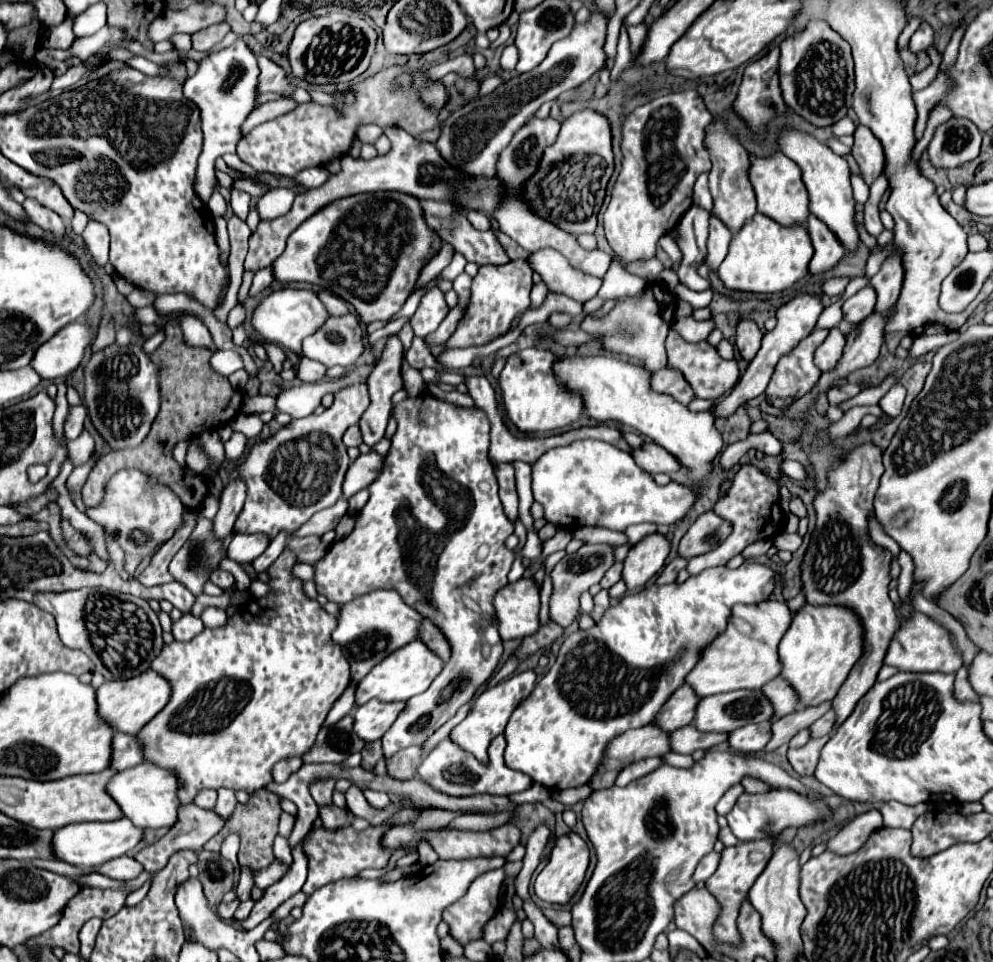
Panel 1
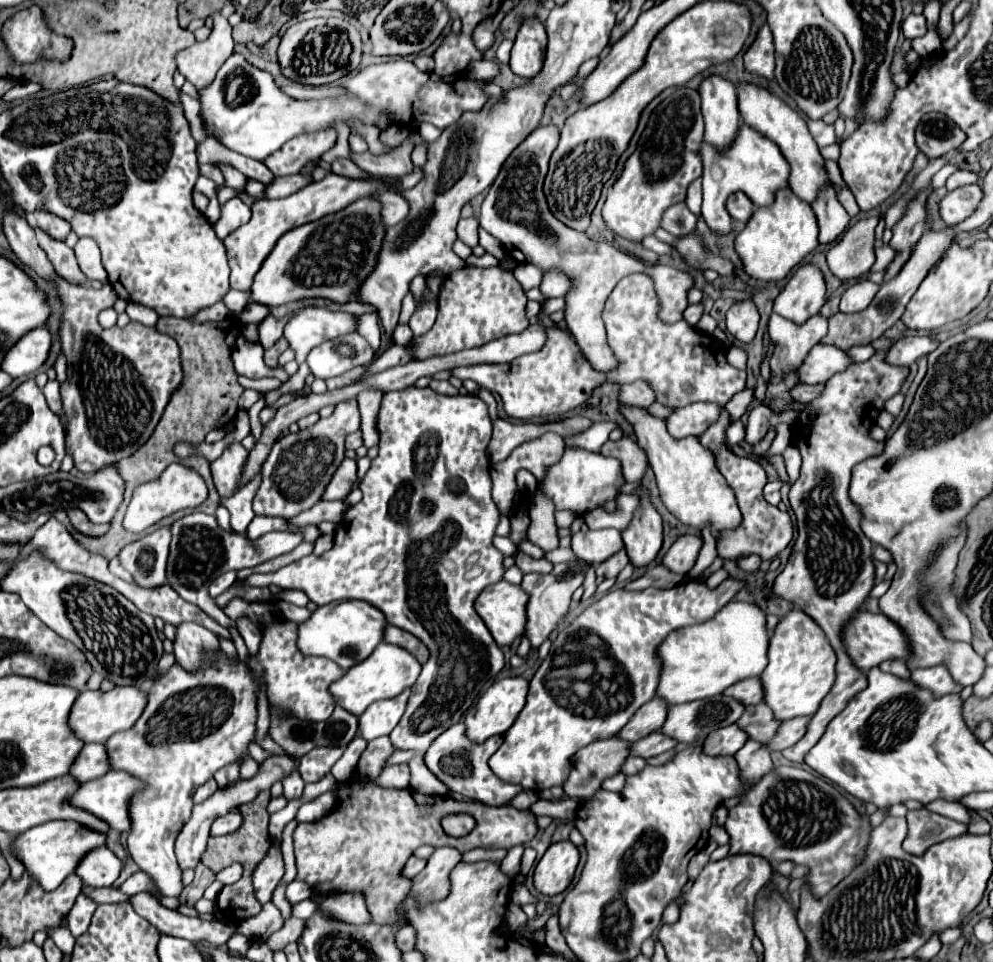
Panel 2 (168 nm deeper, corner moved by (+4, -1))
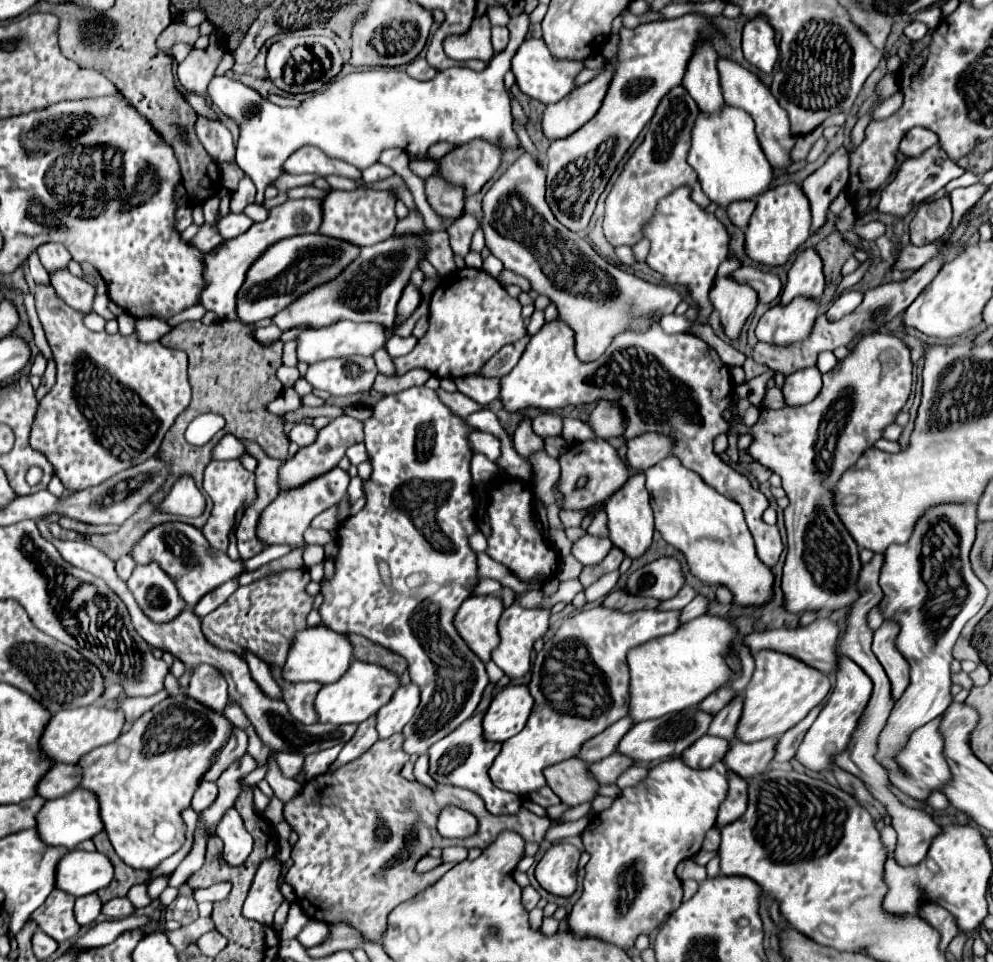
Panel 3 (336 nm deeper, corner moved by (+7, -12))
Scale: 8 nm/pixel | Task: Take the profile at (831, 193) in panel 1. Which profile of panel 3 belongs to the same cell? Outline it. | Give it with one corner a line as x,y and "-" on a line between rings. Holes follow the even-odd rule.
719,60
717,62
717,70
721,74
721,90
723,90
723,98
727,106
733,108
743,108
753,120
755,120
755,132
759,138
759,144
767,156
767,160
771,162
773,168
777,170
785,170
791,166
791,150
795,146
795,136
791,134
791,124
787,118
787,112
779,106
779,102
775,100
775,96
769,92
769,88
749,70
745,70
743,66
731,62
731,60

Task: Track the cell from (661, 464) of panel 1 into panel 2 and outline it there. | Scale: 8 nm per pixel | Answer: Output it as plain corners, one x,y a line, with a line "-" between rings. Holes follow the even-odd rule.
622,437
618,441
606,441
600,447
600,453
604,457
616,457
622,463
622,477
624,481
638,483
648,467
648,457
644,449
632,441
630,437

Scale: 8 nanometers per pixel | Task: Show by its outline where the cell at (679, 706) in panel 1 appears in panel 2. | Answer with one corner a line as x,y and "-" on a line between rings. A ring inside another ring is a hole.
658,697
646,701
646,705
642,705
642,709
638,709
638,713
634,713
634,717
630,717
630,721
618,731
618,739
622,741
638,741
646,735
650,735
652,731
658,731
666,719
666,709
668,705
664,701
660,701

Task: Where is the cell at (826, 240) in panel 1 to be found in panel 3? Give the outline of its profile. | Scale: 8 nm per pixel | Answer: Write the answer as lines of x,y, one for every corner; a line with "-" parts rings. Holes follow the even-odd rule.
841,148
833,156
829,156
829,160
819,170
815,170
811,176
803,180
801,188
811,202
813,232
819,232
823,228
823,224
827,222
831,202
845,190
849,176
847,168
849,168
849,152
847,148

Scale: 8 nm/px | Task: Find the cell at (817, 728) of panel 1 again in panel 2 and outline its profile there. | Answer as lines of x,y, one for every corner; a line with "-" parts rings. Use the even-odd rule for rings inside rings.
796,717
796,719
784,721
778,727
776,735
768,743
764,743
764,745
768,747
768,751
782,751
782,749
794,745
806,733
808,721
810,721
810,717

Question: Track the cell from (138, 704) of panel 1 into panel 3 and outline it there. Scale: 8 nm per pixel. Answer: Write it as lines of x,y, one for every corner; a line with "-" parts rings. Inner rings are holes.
91,704
91,706
73,708
73,710
63,710
63,712
53,714
53,718
49,720
45,734
43,734
43,740
41,740
41,748
55,762
77,764
93,748
103,746
103,744
111,744
121,734
123,724
125,724
125,714
119,708
109,710
107,706

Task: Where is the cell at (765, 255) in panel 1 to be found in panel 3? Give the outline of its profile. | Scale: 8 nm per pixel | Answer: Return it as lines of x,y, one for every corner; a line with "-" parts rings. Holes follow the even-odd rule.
781,184
757,200
757,208
751,216
745,232
745,254
763,266
783,266
793,252
797,252
811,236
811,212
807,196
803,196
797,184

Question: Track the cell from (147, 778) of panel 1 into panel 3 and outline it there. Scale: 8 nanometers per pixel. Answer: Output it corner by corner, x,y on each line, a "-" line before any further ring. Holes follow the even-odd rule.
77,788
73,792
69,792
67,796
49,800
39,816
37,816
37,830
41,840
45,840
51,846
65,846
69,850
75,850
75,846
83,840
93,838
95,834
103,832
103,820
101,820
101,810
99,810
99,798
95,796
95,792
85,790
85,788

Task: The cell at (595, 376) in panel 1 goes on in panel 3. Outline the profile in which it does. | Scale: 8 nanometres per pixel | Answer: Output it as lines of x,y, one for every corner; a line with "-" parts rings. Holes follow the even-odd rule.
677,456
663,458
657,466
651,466
645,470
647,476
647,490
653,498
653,516
655,516
655,528
661,532
661,536
681,550
687,556
691,574
695,574
705,584
725,584
733,592
733,602
739,606
755,606
763,604
771,598
773,588
773,574
771,570
757,558
751,532
743,520
743,510
737,502
721,496
715,488
711,488
699,474
685,468

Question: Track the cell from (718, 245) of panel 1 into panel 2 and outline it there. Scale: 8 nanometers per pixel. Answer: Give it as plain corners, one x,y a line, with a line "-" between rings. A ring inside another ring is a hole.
740,125
738,135
730,143
728,149
716,149
714,145
702,141
700,147
702,157
702,185
704,185
704,203
702,203
702,217
706,225
718,233
724,235
732,231
732,218
726,209
726,197
730,193
742,191
750,197
750,201
756,207
770,205
774,201
774,193
782,187
788,187
788,175
790,167
786,159
782,157
778,145
774,145
770,139
762,137
756,129
750,129
748,125

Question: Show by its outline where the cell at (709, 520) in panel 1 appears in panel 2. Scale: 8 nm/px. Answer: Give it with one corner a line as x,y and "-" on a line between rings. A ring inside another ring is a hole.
684,535
684,537
678,537
672,547
668,549
668,553
662,557
662,565
666,565
672,573
688,573
694,563
696,563
696,557
700,553
700,547
702,547
702,539
700,537
694,537
694,535

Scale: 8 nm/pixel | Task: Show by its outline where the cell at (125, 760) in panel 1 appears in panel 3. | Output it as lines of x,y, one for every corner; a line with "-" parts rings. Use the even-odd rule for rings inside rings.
57,764
47,772
47,776
39,782
39,796
51,800
69,794
81,784
81,768
77,764

